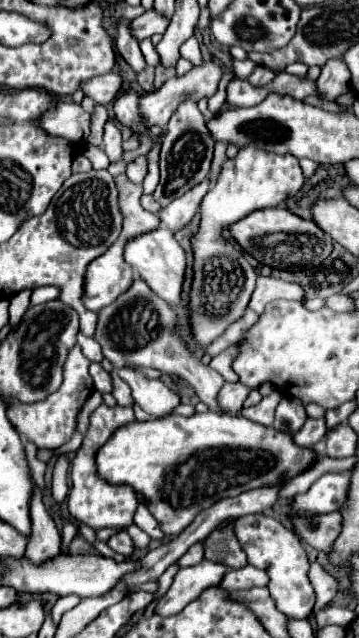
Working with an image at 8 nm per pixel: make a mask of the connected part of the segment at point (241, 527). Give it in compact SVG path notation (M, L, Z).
M246 515L242 519L236 519L234 529L244 553L248 555L248 563L268 573L268 591L276 601L276 609L290 619L308 619L316 603L316 593L308 581L310 563L304 547L300 545L300 539L280 521L266 515Z

